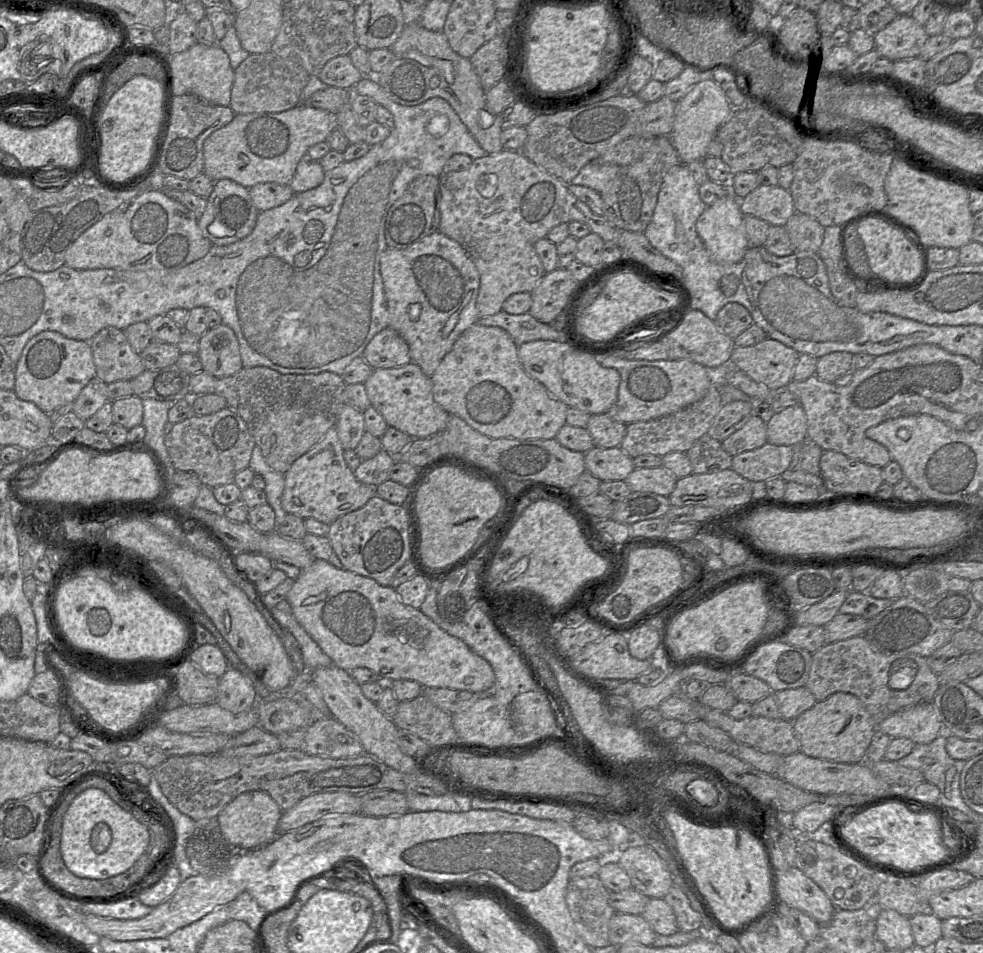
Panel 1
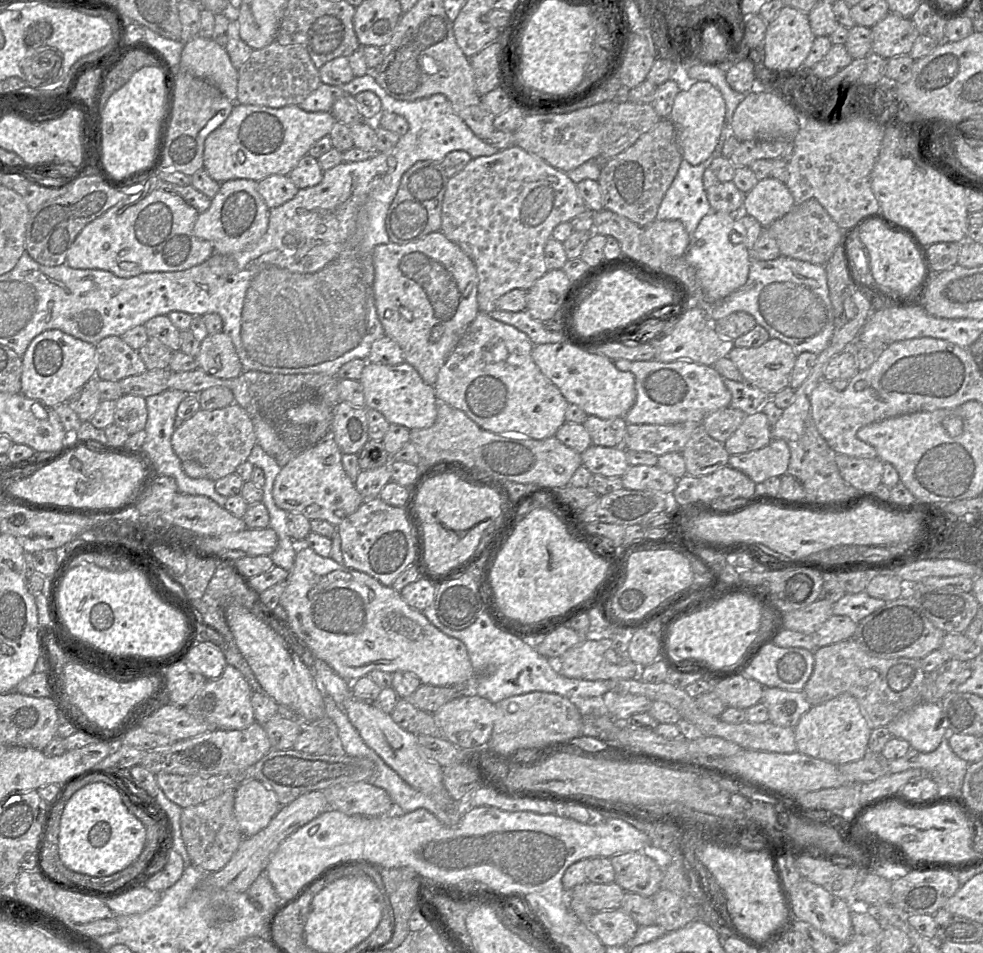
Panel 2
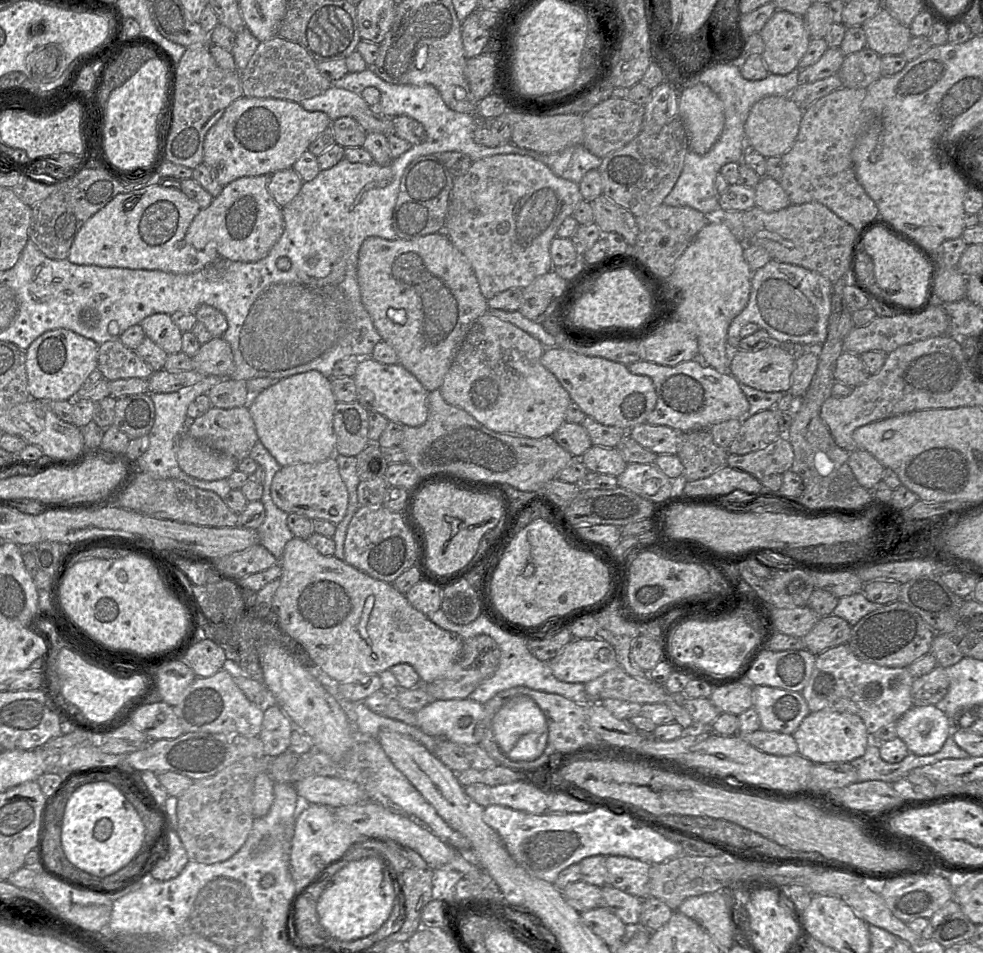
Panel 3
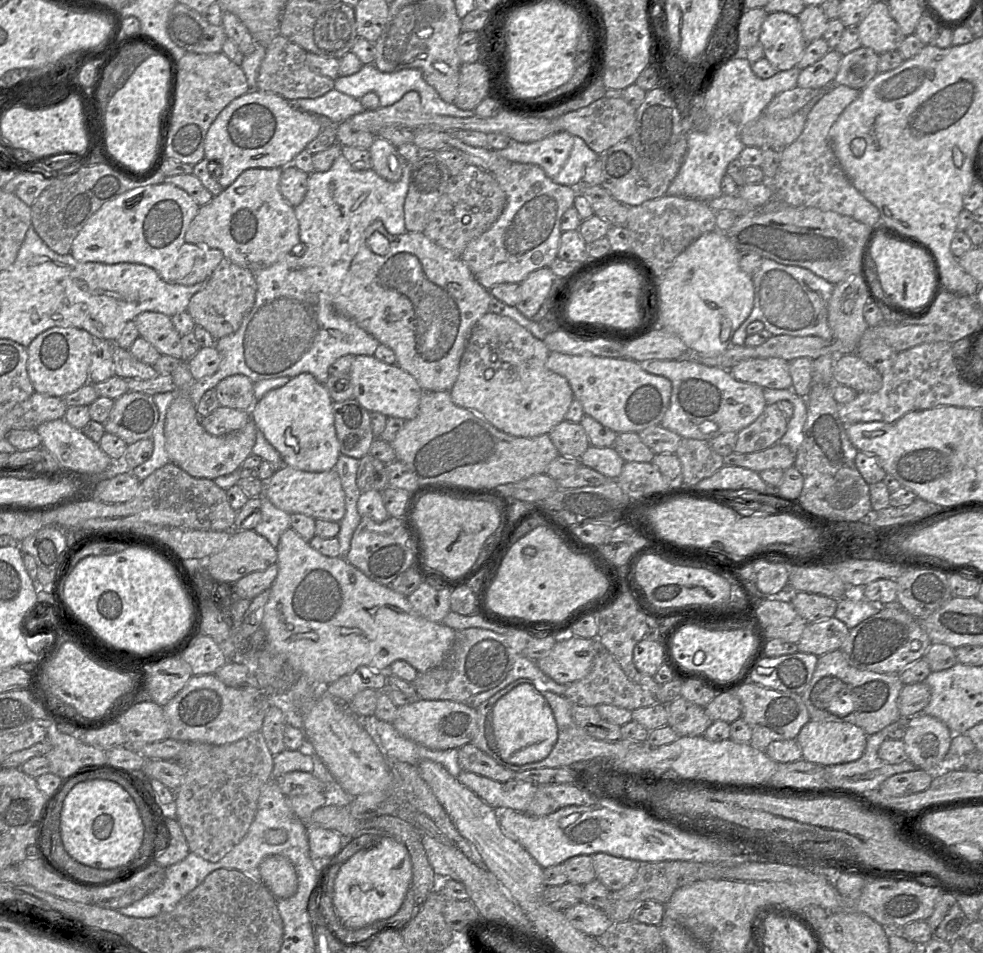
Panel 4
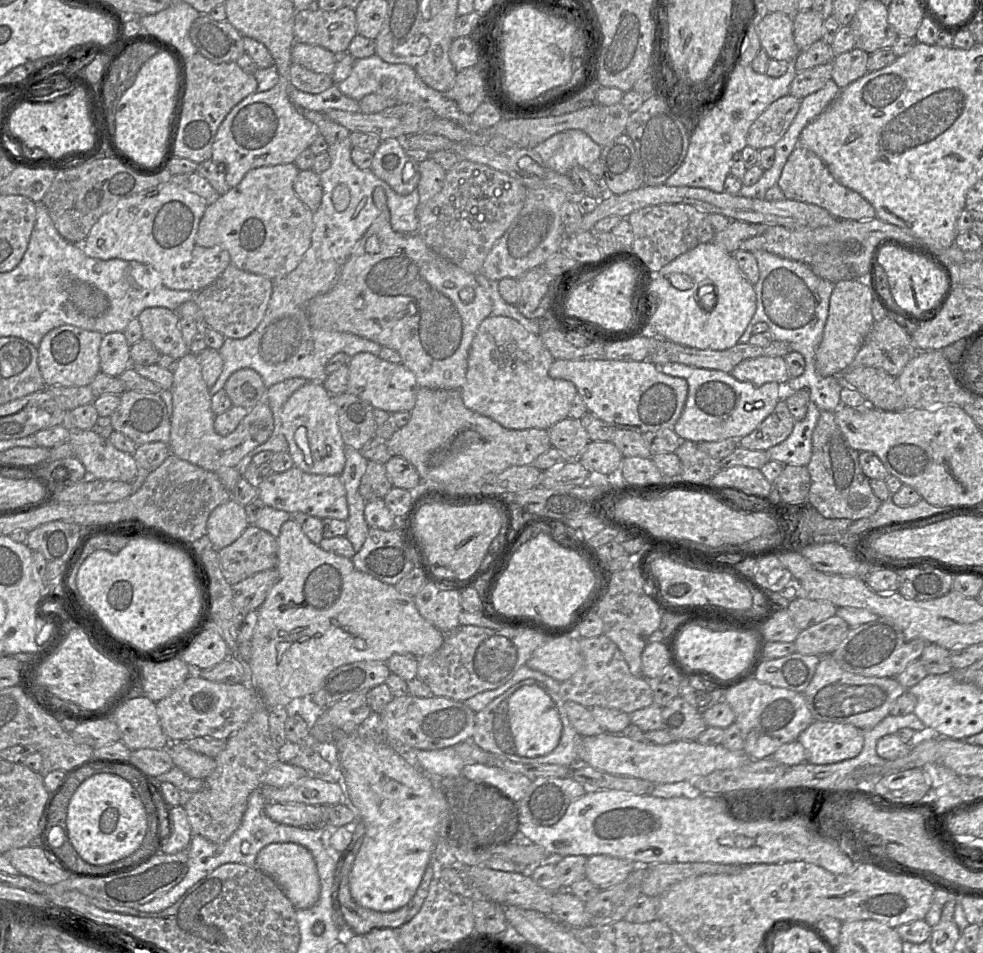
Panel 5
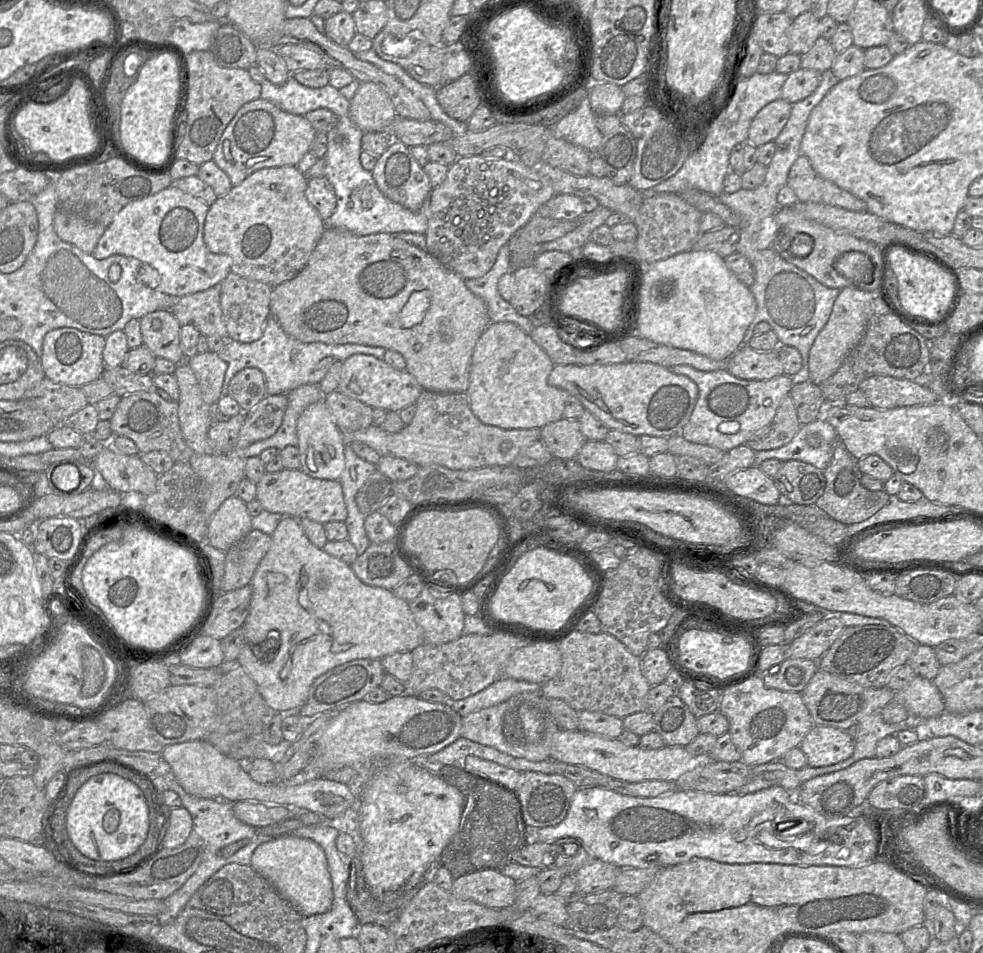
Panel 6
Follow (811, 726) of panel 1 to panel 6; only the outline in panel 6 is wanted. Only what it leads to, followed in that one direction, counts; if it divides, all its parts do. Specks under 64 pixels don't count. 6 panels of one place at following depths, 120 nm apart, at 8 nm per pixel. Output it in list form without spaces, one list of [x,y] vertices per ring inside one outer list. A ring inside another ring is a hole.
[[[814,725],[799,748],[805,754],[808,766],[823,767],[848,759],[854,753],[855,743],[846,730]]]

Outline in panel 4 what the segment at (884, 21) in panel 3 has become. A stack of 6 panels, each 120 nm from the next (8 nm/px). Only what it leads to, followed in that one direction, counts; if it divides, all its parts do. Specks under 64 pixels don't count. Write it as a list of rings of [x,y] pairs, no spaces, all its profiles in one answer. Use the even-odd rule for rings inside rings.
[[[875,1],[857,28],[861,46],[878,54],[898,50],[906,37],[892,18],[886,2]]]

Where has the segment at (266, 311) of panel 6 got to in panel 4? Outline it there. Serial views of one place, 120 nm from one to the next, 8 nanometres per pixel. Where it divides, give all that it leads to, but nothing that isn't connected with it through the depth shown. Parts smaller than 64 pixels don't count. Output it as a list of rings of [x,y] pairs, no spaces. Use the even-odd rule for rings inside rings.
[[[223,258],[203,288],[192,296],[187,312],[197,326],[207,330],[218,341],[239,329],[243,317],[254,305],[256,290],[253,272]]]

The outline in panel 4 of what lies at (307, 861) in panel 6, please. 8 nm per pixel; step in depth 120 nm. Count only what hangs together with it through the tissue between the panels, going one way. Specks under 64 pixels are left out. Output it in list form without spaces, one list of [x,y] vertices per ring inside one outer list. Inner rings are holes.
[[[284,856],[265,858],[260,864],[262,883],[276,899],[287,899],[298,889],[298,877],[293,864]]]

